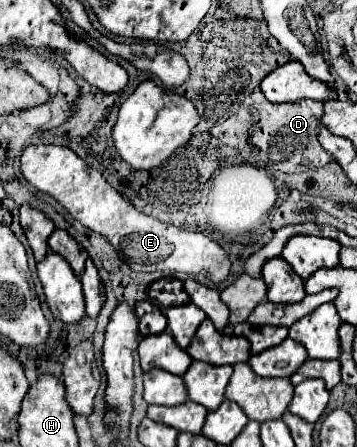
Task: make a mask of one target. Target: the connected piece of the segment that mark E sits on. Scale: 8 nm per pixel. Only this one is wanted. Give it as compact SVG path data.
M53 144L29 146L21 156L21 172L33 188L47 192L61 202L75 220L105 236L135 272L173 270L189 276L203 274L215 284L229 276L229 256L217 242L201 232L187 232L139 212L103 178L101 172L89 168L71 148Z

